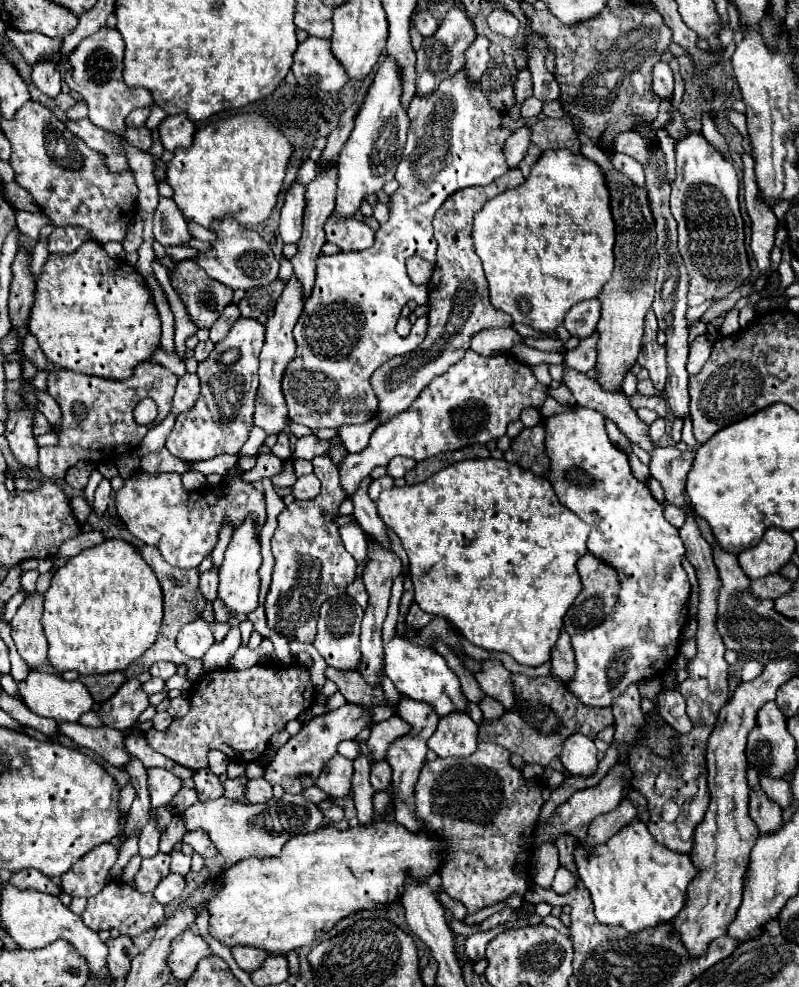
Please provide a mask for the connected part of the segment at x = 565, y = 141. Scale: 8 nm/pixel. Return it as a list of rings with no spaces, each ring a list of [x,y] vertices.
[[[568,117],[562,119],[542,119],[532,125],[532,145],[518,165],[524,177],[528,177],[530,167],[540,159],[540,155],[548,149],[560,149],[566,147],[572,153],[580,155],[580,141],[576,131],[572,129],[572,121]]]

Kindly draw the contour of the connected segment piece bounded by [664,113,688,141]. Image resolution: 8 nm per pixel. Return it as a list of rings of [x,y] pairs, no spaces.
[[[674,113],[674,121],[672,123],[668,123],[668,125],[664,125],[666,129],[668,129],[668,133],[678,141],[678,139],[682,139],[686,133],[688,133],[688,129],[684,127],[684,119],[682,119],[682,115],[678,115],[678,113]]]

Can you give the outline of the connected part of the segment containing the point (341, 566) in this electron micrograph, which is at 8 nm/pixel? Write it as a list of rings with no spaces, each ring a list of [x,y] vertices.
[[[328,455],[322,457],[314,457],[312,459],[314,465],[314,475],[320,479],[322,489],[318,493],[316,499],[312,501],[294,501],[290,505],[284,507],[284,511],[278,517],[278,529],[272,537],[272,555],[276,559],[274,565],[274,573],[272,573],[272,585],[270,591],[266,595],[266,613],[268,613],[268,627],[284,637],[294,635],[296,641],[302,643],[312,643],[314,635],[316,635],[316,619],[318,619],[318,611],[320,605],[336,595],[346,593],[346,587],[356,579],[354,569],[356,569],[356,561],[350,553],[346,553],[344,543],[340,539],[340,527],[336,525],[336,517],[340,515],[340,505],[346,499],[346,491],[340,487],[340,473],[338,467],[330,461]]]

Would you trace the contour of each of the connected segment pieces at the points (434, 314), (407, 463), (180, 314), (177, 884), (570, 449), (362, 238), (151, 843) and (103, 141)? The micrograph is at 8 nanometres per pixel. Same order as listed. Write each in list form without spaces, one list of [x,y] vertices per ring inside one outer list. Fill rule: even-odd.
[[[510,169],[506,175],[502,175],[488,187],[468,187],[464,191],[456,191],[456,195],[450,195],[436,211],[432,227],[434,227],[434,237],[438,241],[438,253],[436,253],[438,259],[428,283],[428,293],[430,293],[428,333],[416,351],[394,357],[382,363],[372,373],[370,385],[380,403],[376,413],[378,425],[388,423],[392,417],[396,417],[406,407],[410,407],[412,401],[418,397],[418,393],[434,377],[442,375],[450,365],[460,361],[466,349],[470,347],[470,339],[476,333],[494,327],[512,327],[512,317],[508,313],[496,311],[488,299],[488,283],[484,277],[480,257],[476,255],[472,243],[472,221],[488,199],[508,189],[516,189],[522,183],[524,183],[522,173],[518,169]]]
[[[396,457],[396,459],[392,459],[388,463],[388,475],[392,475],[392,477],[404,477],[410,469],[414,469],[414,465],[416,465],[416,461],[412,461],[412,459]]]
[[[152,261],[152,269],[154,269],[156,279],[160,281],[160,285],[167,296],[170,308],[174,315],[174,340],[176,352],[183,360],[185,360],[184,356],[187,350],[185,342],[189,337],[196,334],[198,327],[190,321],[184,303],[172,288],[170,281],[168,281],[168,269],[166,269],[166,267],[160,267],[160,263],[156,263],[156,261]]]
[[[170,873],[168,877],[164,877],[158,883],[158,887],[154,889],[154,895],[162,905],[170,905],[170,903],[174,903],[176,899],[182,897],[184,887],[186,887],[186,879],[178,873]]]
[[[576,407],[576,411],[572,413],[548,417],[544,425],[546,453],[552,459],[550,473],[546,477],[552,481],[560,503],[590,527],[588,551],[612,565],[620,575],[620,595],[614,611],[604,619],[604,623],[600,623],[592,631],[572,637],[572,647],[576,653],[576,677],[568,685],[568,691],[572,691],[584,705],[612,707],[614,699],[622,695],[630,683],[640,683],[648,679],[648,671],[666,671],[678,653],[682,627],[688,621],[686,605],[690,597],[690,581],[682,567],[684,543],[678,535],[678,529],[664,519],[662,505],[652,497],[648,485],[634,479],[628,465],[628,455],[610,443],[604,429],[604,415],[586,407]],[[572,465],[582,467],[594,479],[594,485],[576,487],[568,479],[564,481],[564,473]]]
[[[328,219],[326,241],[336,243],[342,251],[364,251],[374,245],[374,231],[358,219],[346,219],[342,223]]]
[[[152,809],[152,819],[150,819],[148,827],[144,827],[142,833],[140,833],[140,857],[156,855],[158,853],[158,839],[160,839],[160,833],[156,831],[154,809]]]
[[[68,119],[68,121],[64,121],[64,125],[66,125],[76,137],[80,137],[90,149],[100,151],[100,153],[106,157],[106,165],[108,165],[110,171],[120,173],[120,171],[126,171],[126,169],[128,169],[124,151],[122,151],[120,141],[118,141],[118,137],[116,137],[114,133],[96,127],[90,119],[78,119],[78,121]]]

